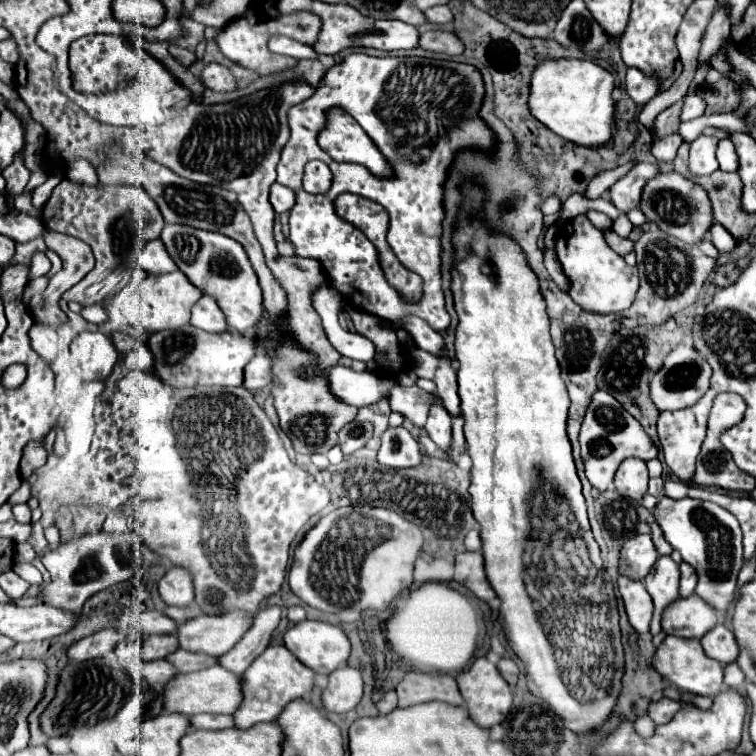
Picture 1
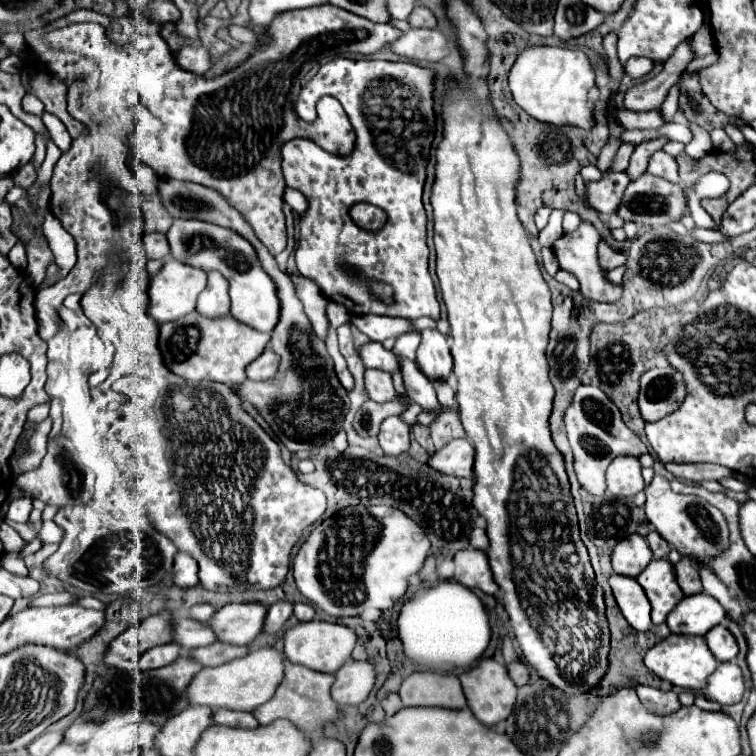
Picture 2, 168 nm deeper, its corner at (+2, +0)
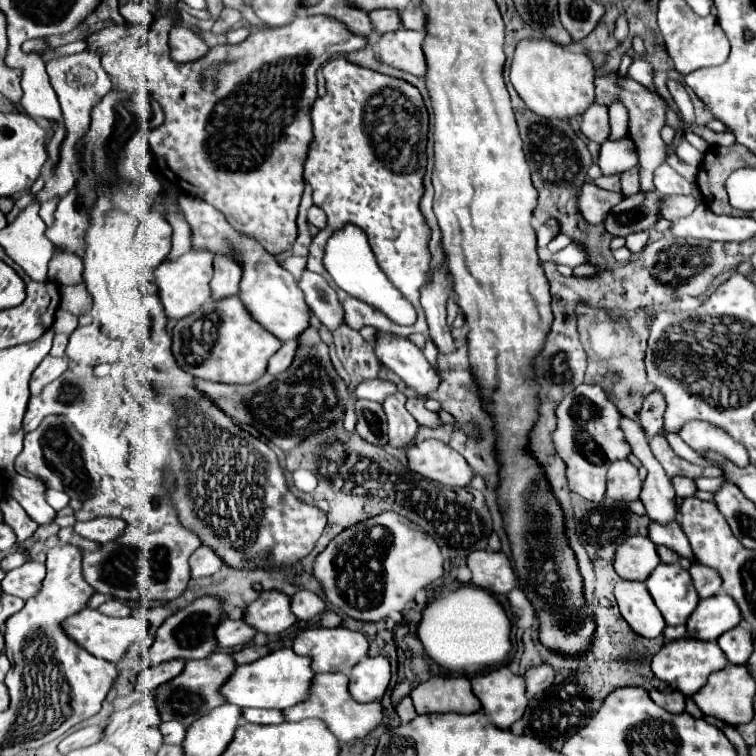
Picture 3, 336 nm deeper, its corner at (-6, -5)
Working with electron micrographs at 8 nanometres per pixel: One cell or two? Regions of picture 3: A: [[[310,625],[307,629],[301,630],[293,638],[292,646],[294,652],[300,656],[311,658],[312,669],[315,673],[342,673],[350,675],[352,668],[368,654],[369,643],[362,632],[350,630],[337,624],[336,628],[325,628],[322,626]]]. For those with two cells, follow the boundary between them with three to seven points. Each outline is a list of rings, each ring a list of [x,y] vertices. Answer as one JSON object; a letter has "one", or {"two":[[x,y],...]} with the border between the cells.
{"A":"one"}

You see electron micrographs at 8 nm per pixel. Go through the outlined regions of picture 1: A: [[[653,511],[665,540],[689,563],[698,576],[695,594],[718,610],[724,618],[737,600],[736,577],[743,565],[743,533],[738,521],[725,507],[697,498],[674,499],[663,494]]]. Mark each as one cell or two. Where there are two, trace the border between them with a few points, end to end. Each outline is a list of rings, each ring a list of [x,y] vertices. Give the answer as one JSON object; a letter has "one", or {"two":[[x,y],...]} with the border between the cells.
{"A":"one"}

